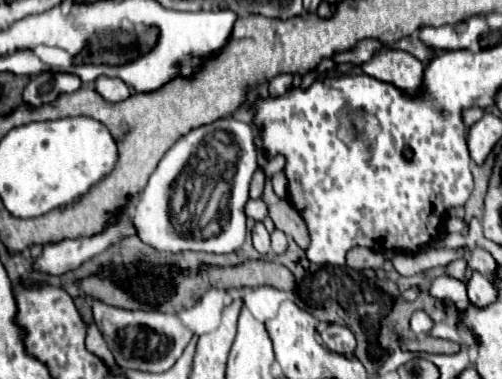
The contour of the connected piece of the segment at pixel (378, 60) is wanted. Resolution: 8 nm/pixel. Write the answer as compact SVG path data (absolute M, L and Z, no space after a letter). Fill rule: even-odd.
M383 49L361 69L379 81L399 87L405 95L419 95L419 87L423 87L423 63L405 51Z

